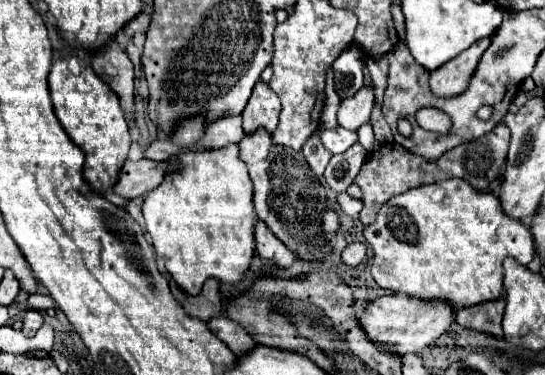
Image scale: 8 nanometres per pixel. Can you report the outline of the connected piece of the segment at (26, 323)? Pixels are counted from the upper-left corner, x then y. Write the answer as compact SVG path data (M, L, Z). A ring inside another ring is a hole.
M33 309L25 311L25 315L23 315L23 333L25 333L27 337L33 337L35 331L37 331L41 325L43 325L43 315L41 315L39 311L33 311Z

